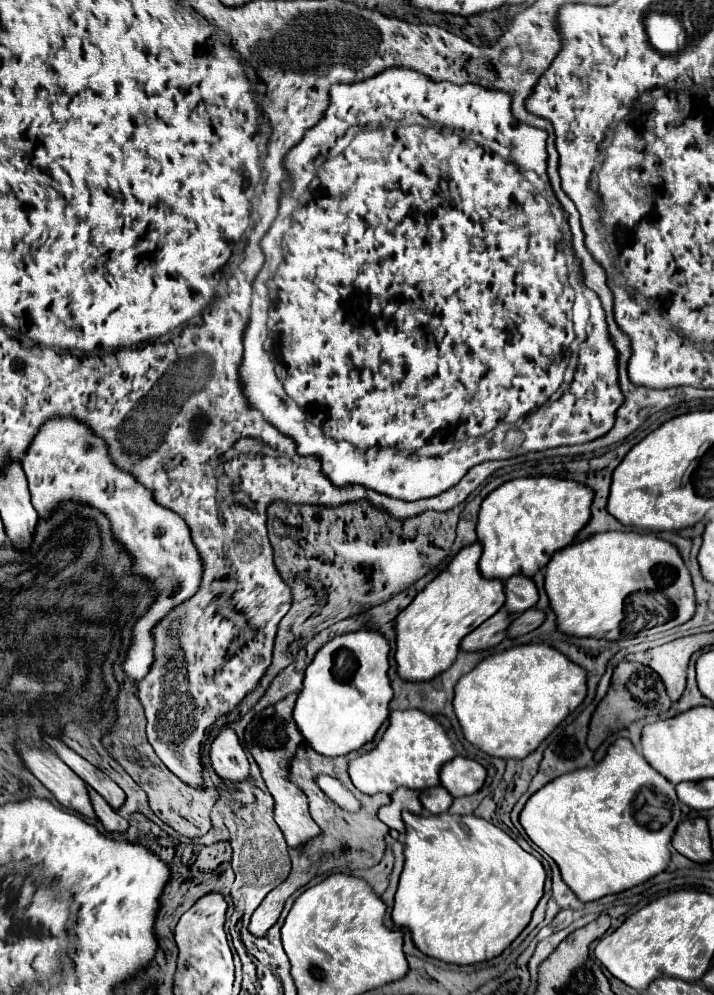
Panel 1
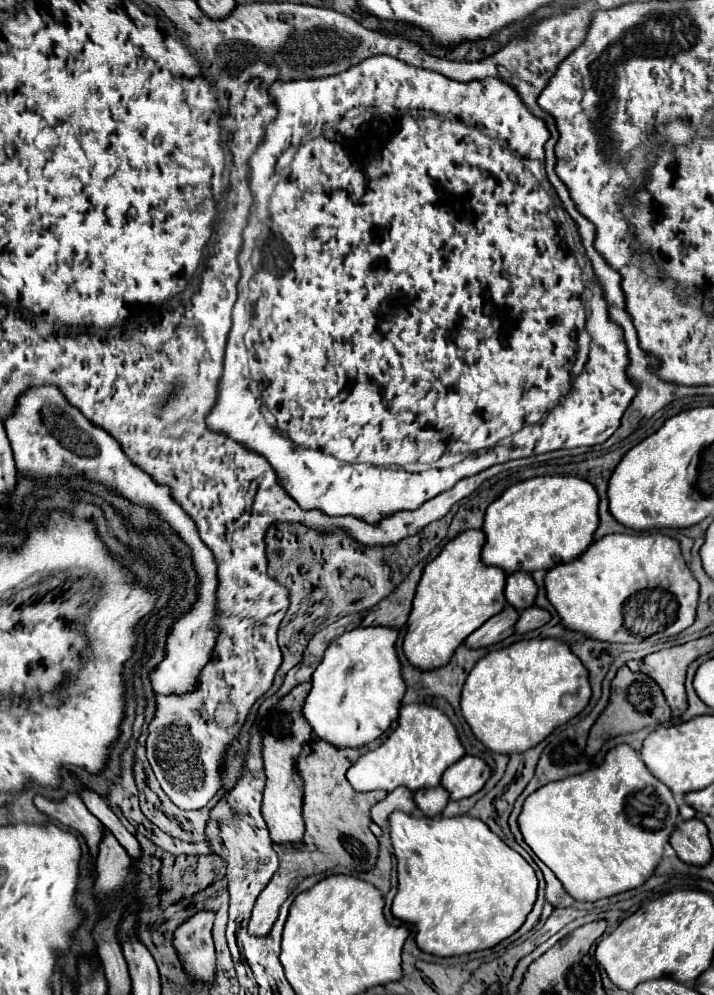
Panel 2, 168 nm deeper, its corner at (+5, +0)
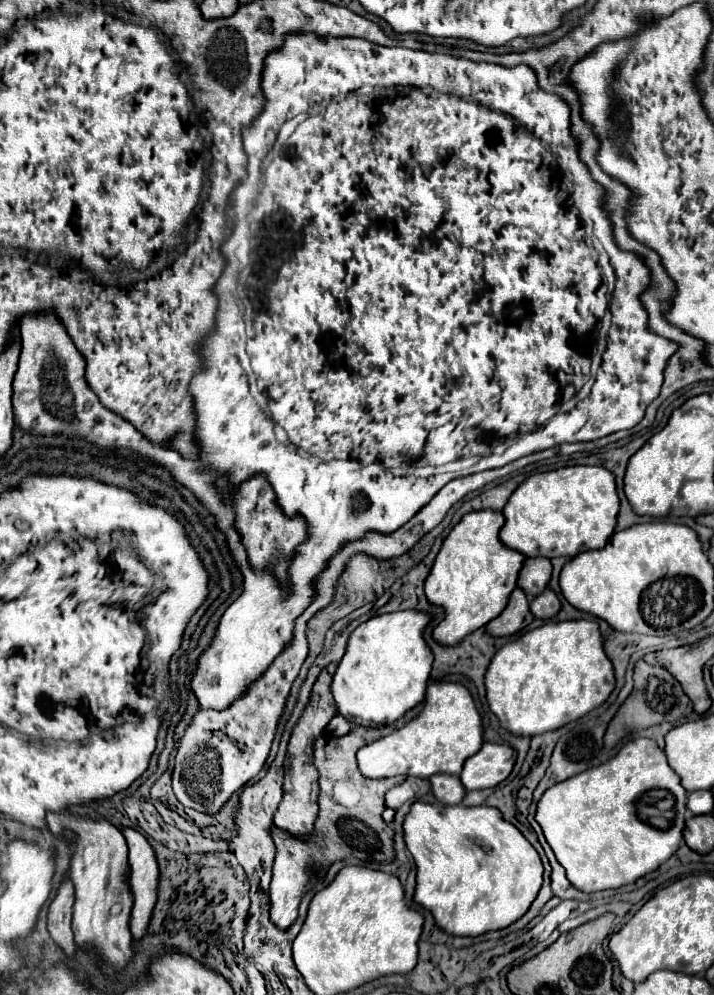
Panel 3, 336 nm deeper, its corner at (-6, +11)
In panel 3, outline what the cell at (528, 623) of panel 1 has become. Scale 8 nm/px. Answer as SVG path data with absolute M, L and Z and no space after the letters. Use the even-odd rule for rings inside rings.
M546 588L530 602L530 612L540 620L550 620L560 612L560 600L550 588Z

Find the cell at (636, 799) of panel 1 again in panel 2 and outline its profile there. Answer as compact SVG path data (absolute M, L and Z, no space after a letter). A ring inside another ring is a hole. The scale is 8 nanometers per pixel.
M617 745L599 767L591 767L583 775L571 775L559 783L547 783L531 793L517 819L525 843L555 873L577 901L597 901L643 885L661 861L663 847L675 829L677 803L667 785L655 779L639 753L629 745Z

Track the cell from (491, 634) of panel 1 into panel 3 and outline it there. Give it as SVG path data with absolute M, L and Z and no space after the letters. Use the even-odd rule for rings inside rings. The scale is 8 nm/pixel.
M516 588L510 594L506 610L498 618L488 622L486 630L492 636L512 636L512 634L520 632L522 628L526 628L532 620L534 620L534 616L528 608L528 598L520 588Z

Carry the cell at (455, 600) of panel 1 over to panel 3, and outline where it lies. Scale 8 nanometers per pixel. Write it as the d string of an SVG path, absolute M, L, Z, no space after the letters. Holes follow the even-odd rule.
M478 510L464 514L462 520L446 536L432 572L426 578L428 602L438 604L446 610L446 618L434 630L434 638L440 644L458 644L464 636L486 626L506 608L508 596L516 588L518 572L526 556L512 548L506 548L500 542L498 532L502 526L502 512Z

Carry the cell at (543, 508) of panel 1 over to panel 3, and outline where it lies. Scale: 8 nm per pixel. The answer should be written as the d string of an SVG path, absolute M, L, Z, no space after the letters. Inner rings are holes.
M568 466L534 474L514 490L504 506L502 514L506 524L500 530L500 540L528 558L572 558L580 552L608 544L616 528L618 510L620 500L616 494L614 474L602 466Z

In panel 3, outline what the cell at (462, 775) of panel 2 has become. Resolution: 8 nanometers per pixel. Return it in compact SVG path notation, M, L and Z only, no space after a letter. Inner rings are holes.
M484 742L484 746L466 760L460 780L466 790L492 788L510 776L514 764L516 764L514 748Z

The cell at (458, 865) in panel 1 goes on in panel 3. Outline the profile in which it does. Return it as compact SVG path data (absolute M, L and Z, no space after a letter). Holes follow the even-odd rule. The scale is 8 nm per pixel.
M414 802L406 820L404 820L404 840L406 840L406 846L408 850L412 852L414 856L414 862L416 862L416 868L418 868L418 874L416 874L416 894L414 894L414 900L418 904L422 904L426 910L432 912L432 916L436 918L436 924L452 934L452 936L480 936L484 932L490 932L490 930L500 930L500 928L506 928L510 926L512 922L516 922L520 916L526 914L526 910L530 908L530 904L537 896L540 886L542 886L542 862L540 862L540 856L534 846L520 834L520 830L516 826L512 826L510 822L506 822L502 818L502 814L498 812L498 808L490 808L490 806L446 806L446 804L426 804L426 802ZM450 810L482 810L480 814L468 814L468 820L450 820Z

